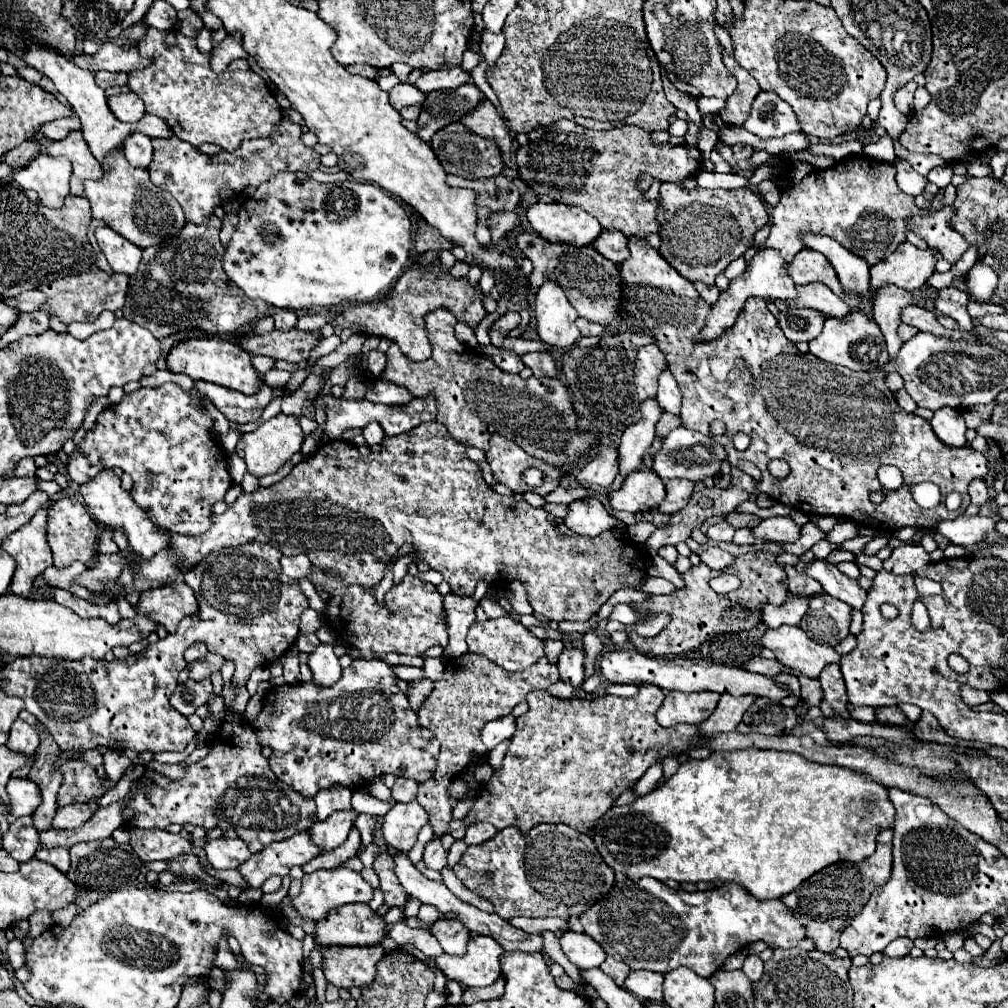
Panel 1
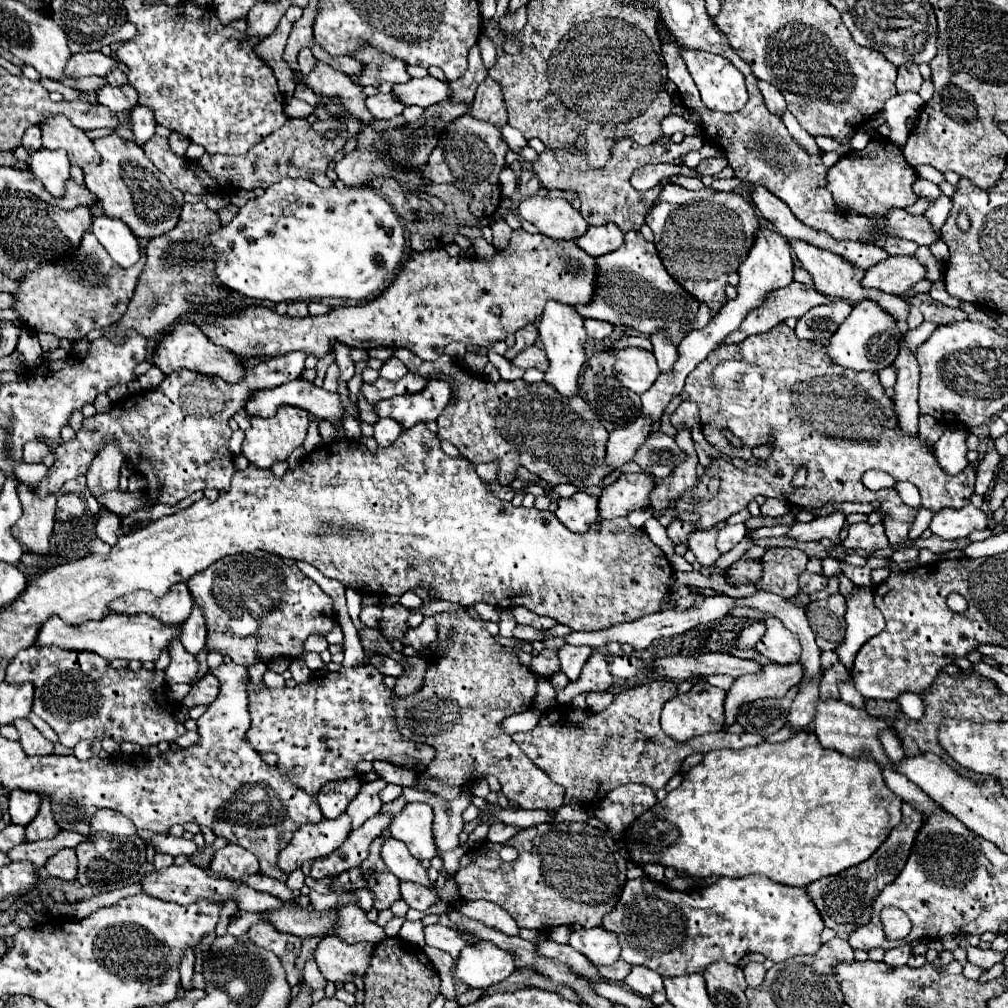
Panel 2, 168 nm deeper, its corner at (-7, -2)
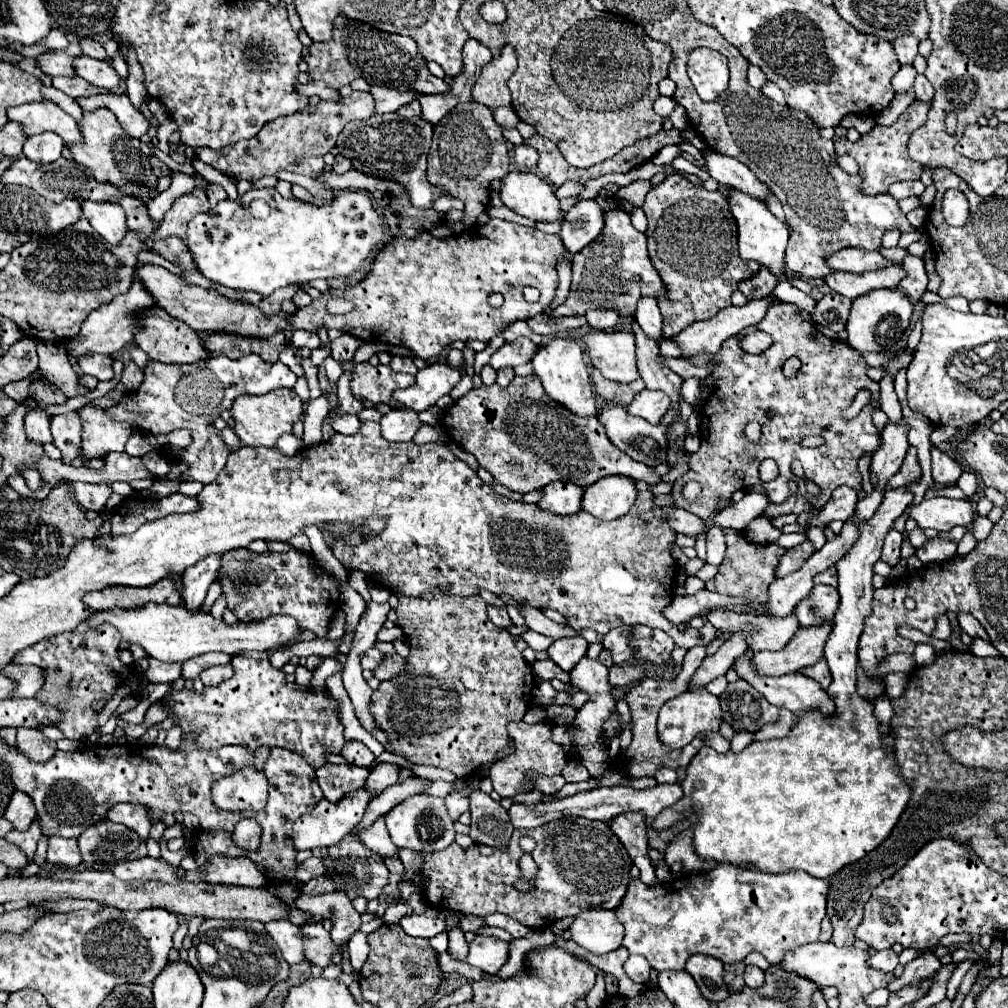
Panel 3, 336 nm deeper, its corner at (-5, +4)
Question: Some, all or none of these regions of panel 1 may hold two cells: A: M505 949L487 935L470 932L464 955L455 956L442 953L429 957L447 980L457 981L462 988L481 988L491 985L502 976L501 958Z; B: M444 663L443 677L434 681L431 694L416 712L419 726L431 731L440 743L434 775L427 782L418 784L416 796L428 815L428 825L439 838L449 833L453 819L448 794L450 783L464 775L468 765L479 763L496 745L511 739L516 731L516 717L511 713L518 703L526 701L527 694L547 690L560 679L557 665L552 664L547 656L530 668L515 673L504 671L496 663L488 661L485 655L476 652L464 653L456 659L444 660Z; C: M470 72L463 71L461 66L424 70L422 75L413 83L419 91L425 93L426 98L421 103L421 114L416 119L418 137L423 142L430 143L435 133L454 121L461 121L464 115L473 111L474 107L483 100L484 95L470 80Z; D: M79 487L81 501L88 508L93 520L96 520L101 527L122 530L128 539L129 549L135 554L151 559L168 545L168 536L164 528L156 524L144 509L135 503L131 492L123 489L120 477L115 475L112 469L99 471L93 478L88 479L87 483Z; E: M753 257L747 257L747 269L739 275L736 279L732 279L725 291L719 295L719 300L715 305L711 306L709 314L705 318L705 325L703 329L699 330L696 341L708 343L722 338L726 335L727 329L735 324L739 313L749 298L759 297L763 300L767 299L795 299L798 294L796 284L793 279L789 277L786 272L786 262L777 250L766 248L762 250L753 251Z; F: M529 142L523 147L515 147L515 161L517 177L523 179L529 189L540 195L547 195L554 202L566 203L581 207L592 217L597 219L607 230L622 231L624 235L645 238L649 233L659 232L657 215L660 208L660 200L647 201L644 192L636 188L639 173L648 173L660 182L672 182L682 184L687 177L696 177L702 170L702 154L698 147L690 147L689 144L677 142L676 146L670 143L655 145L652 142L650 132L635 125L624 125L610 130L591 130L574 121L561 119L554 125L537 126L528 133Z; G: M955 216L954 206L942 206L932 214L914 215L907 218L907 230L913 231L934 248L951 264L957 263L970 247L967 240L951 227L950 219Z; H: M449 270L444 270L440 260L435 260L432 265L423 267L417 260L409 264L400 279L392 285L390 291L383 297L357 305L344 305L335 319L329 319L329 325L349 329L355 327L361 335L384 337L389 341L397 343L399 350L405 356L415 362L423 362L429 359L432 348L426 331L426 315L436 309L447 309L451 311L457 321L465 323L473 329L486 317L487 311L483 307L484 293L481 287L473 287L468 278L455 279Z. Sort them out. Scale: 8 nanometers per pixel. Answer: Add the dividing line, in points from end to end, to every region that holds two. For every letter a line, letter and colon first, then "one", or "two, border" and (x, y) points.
A: one
B: two, border (510, 714), (490, 720), (480, 730), (480, 738), (489, 750)
C: two, border (470, 81), (464, 82), (455, 88), (432, 90), (425, 95)
D: one
E: one
F: one
G: one
H: one

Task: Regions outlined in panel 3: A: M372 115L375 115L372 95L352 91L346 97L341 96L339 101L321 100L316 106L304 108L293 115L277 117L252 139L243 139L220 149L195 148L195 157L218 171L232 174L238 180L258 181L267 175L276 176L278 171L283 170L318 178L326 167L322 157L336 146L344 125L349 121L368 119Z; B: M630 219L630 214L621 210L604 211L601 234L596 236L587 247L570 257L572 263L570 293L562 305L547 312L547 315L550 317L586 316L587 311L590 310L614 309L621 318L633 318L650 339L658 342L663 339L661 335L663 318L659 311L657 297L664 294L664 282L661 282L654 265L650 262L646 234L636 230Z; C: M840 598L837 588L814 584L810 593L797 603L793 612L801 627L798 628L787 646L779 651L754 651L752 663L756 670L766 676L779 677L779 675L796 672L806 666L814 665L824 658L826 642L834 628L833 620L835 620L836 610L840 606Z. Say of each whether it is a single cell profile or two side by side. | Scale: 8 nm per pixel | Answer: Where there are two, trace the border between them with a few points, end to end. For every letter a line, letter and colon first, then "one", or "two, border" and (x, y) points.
A: one
B: two, border (656, 298), (644, 293), (636, 302), (634, 318)
C: two, border (832, 622), (825, 621), (817, 625), (801, 626)

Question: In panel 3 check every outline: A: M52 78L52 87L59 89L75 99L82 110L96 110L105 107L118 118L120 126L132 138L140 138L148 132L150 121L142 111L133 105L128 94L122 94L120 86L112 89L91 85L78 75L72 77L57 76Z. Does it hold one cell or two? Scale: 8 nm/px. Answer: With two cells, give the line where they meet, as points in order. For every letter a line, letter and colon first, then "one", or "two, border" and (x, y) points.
A: two, border (121, 94), (103, 92), (75, 99)

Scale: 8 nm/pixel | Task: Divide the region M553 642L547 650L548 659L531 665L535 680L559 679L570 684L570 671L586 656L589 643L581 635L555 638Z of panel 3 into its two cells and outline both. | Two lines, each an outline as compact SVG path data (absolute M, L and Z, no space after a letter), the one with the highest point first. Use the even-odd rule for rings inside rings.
M581 635L555 638L553 642L547 650L548 658L566 672L576 667L580 659L586 656L589 647L589 643Z
M549 658L544 661L537 661L531 665L533 675L536 681L551 681L552 679L559 679L562 683L570 684L570 672L561 670Z

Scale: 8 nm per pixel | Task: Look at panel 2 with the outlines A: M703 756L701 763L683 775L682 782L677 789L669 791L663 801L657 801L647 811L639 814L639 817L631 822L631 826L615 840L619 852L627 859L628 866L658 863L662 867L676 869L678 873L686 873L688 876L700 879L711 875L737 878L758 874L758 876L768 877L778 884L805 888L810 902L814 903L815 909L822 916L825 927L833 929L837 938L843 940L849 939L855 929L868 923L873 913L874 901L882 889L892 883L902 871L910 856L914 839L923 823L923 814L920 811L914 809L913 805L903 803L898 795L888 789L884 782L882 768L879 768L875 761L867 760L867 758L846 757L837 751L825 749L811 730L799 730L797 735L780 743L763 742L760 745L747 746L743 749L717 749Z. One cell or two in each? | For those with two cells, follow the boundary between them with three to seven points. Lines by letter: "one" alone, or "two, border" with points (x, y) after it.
A: two, border (903, 803), (900, 807), (899, 822), (868, 858), (836, 874), (818, 878), (805, 888)

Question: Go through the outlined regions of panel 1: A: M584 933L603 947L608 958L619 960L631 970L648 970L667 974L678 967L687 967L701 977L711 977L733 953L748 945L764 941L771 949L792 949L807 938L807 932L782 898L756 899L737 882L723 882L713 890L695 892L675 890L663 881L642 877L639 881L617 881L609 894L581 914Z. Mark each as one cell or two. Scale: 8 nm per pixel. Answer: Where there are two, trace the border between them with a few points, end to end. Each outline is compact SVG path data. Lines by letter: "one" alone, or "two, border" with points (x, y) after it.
A: one

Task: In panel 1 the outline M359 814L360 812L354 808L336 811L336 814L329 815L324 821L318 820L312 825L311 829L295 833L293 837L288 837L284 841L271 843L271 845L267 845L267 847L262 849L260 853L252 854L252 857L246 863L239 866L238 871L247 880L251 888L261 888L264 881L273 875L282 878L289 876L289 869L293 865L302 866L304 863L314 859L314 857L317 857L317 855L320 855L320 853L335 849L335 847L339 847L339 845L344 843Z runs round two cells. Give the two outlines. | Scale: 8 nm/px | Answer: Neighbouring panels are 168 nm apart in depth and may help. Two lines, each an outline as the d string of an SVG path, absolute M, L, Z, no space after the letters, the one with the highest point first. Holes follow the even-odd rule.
M351 810L336 811L324 821L318 820L309 830L312 842L322 848L322 852L339 847L347 840L360 812Z
M309 830L300 831L284 841L267 845L260 853L252 854L238 871L251 888L261 888L264 881L273 875L282 878L289 876L293 865L302 866L320 853L322 848L312 842Z

